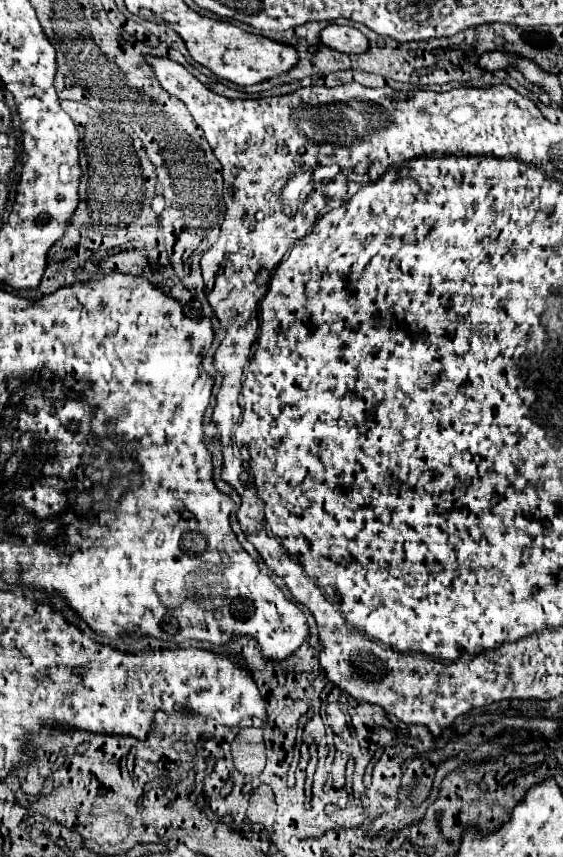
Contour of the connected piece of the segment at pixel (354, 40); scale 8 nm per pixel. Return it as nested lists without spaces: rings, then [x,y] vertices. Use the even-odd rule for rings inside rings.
[[[327,25],[321,31],[321,41],[323,41],[323,45],[327,45],[331,49],[349,53],[349,55],[363,53],[363,51],[367,51],[367,45],[369,45],[369,39],[361,31],[357,31],[353,27],[343,27],[343,25]]]

